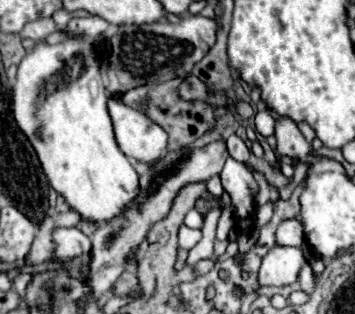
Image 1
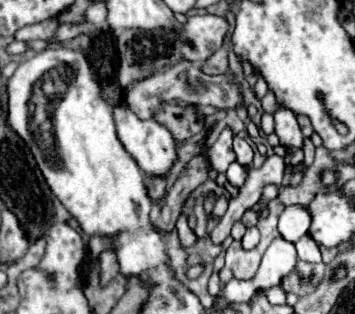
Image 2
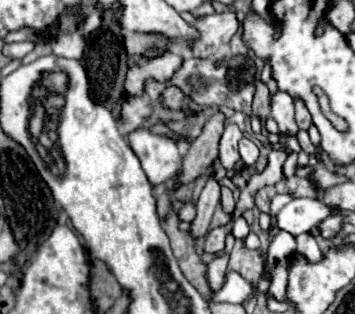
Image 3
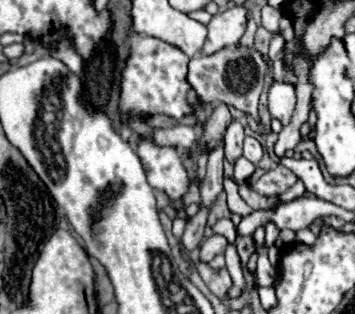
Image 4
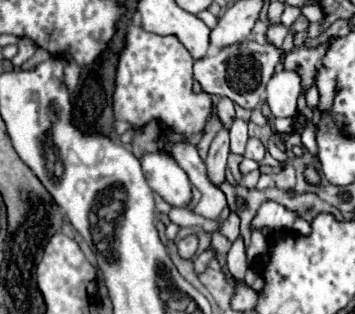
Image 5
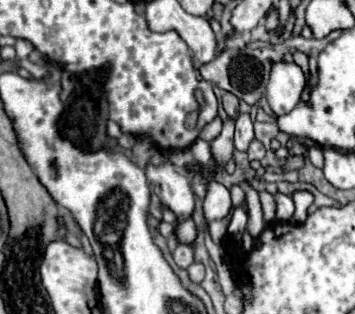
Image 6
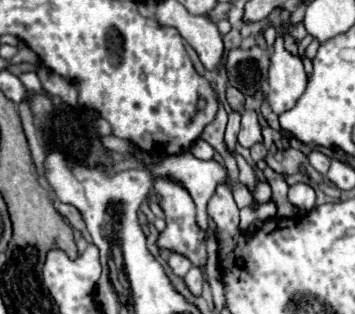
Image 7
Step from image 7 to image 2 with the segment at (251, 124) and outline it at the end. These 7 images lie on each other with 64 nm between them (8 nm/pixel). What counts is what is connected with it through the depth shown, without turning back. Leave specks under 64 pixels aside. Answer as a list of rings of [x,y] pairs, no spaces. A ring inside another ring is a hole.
[[[226,128],[226,130],[218,136],[218,140],[204,152],[206,164],[210,164],[212,170],[216,170],[216,172],[226,172],[228,164],[236,160],[234,152],[232,152],[232,136],[234,136],[234,134],[230,132],[230,128]]]

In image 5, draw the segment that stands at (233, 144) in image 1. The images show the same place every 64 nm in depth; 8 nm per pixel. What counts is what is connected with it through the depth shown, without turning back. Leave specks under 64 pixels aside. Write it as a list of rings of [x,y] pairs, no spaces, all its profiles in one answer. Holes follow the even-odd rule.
[[[248,138],[248,144],[246,144],[246,152],[244,152],[244,158],[252,158],[256,162],[260,162],[266,154],[266,148],[264,144],[258,140],[258,138]]]

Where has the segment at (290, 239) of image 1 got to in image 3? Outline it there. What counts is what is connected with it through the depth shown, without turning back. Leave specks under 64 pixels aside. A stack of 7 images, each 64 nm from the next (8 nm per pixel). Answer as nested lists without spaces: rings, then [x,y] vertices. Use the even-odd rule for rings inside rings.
[[[296,198],[278,212],[278,228],[290,232],[296,238],[304,232],[310,232],[316,222],[320,222],[328,214],[332,214],[332,210],[324,206],[324,202],[312,198]]]

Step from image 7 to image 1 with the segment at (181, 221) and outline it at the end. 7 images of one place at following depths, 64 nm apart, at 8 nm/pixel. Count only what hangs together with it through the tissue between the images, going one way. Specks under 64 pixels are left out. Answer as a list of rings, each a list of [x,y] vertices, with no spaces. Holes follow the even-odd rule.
[[[116,96],[108,98],[108,112],[114,124],[116,144],[130,160],[154,164],[166,154],[168,134],[142,112],[128,108]]]

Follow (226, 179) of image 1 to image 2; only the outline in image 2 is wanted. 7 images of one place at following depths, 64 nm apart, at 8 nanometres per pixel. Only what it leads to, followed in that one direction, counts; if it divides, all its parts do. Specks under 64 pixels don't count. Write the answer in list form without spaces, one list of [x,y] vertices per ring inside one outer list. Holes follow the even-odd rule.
[[[232,162],[232,164],[228,166],[228,170],[226,170],[226,178],[228,178],[228,182],[230,182],[232,186],[236,186],[236,188],[242,188],[242,186],[244,186],[246,176],[248,176],[246,168],[240,166],[238,162]]]

